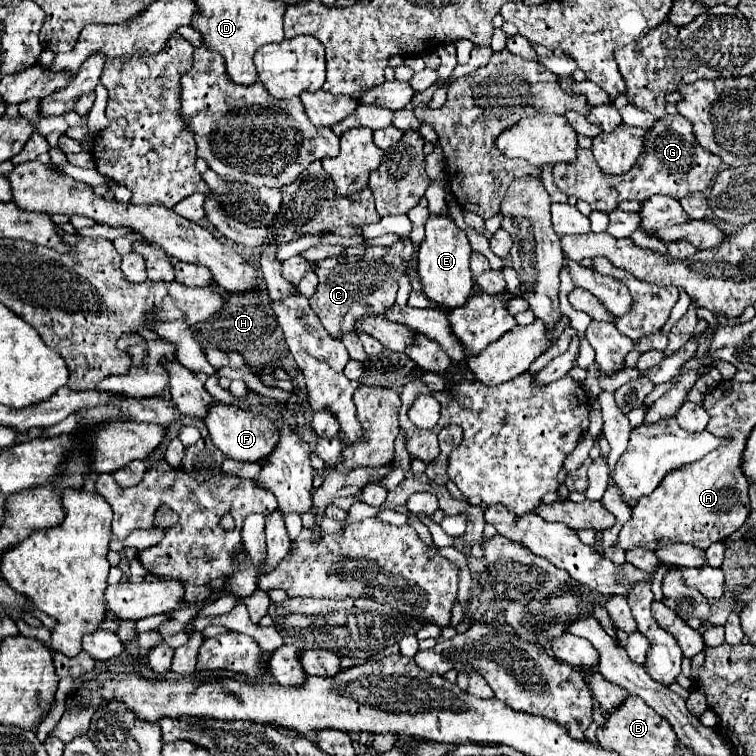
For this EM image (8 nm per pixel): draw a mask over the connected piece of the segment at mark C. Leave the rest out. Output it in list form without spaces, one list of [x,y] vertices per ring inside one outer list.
[[[402,235],[392,243],[382,261],[360,261],[358,269],[346,269],[344,263],[338,263],[332,271],[320,275],[318,289],[310,297],[310,307],[320,317],[324,329],[332,337],[340,337],[346,331],[354,331],[354,321],[364,315],[382,315],[388,307],[394,305],[398,281],[406,273],[408,263],[414,259],[414,245],[408,235]]]

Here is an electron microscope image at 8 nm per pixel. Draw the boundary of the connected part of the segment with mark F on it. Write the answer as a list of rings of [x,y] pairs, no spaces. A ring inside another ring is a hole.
[[[214,403],[208,407],[204,425],[210,433],[212,443],[230,459],[242,461],[242,463],[252,463],[252,461],[262,461],[266,459],[272,449],[278,443],[278,427],[262,413],[252,413],[250,409],[240,409],[236,405],[224,405],[224,403]]]

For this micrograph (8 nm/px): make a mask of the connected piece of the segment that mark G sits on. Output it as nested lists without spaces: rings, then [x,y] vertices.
[[[680,113],[666,115],[654,123],[646,131],[646,149],[642,151],[642,157],[638,157],[638,163],[634,169],[630,169],[624,175],[610,177],[606,173],[600,173],[598,163],[592,157],[590,149],[578,149],[578,161],[572,161],[570,165],[556,165],[554,167],[554,183],[560,191],[566,195],[574,195],[576,199],[584,199],[590,203],[592,209],[610,213],[618,207],[620,201],[644,201],[656,193],[670,195],[676,201],[682,197],[688,197],[696,191],[706,191],[710,187],[708,181],[712,181],[720,169],[720,157],[714,153],[708,153],[702,149],[692,133],[692,125],[682,117]]]

